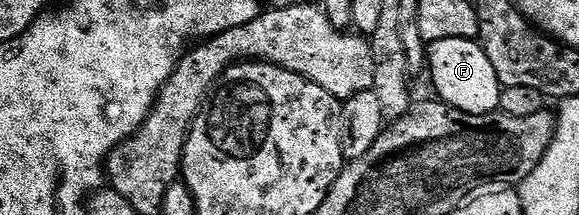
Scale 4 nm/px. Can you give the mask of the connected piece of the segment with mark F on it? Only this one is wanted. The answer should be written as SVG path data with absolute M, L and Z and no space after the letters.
M442 39L433 42L428 49L428 72L432 75L432 81L437 91L439 100L453 106L455 109L466 111L467 114L484 115L495 113L499 110L502 86L500 80L491 66L490 59L481 48L477 40L466 39Z

